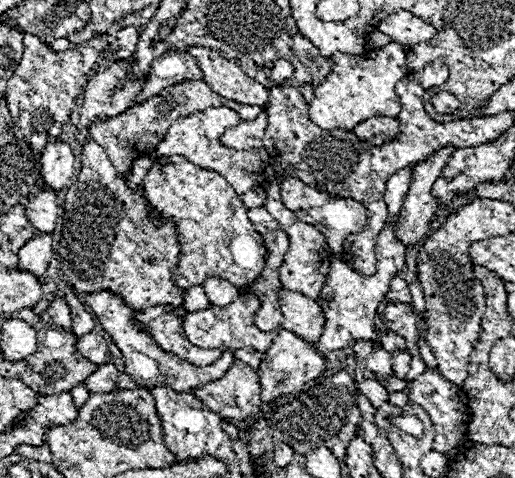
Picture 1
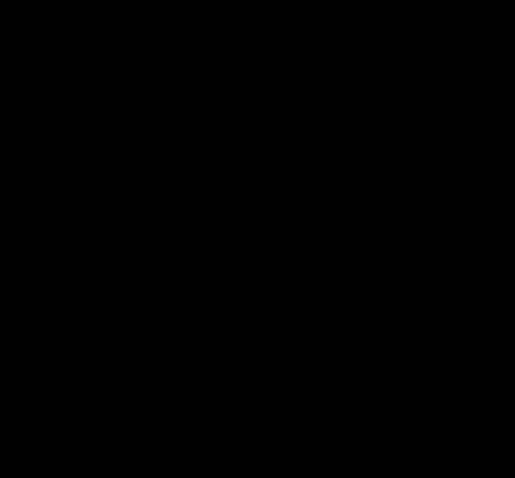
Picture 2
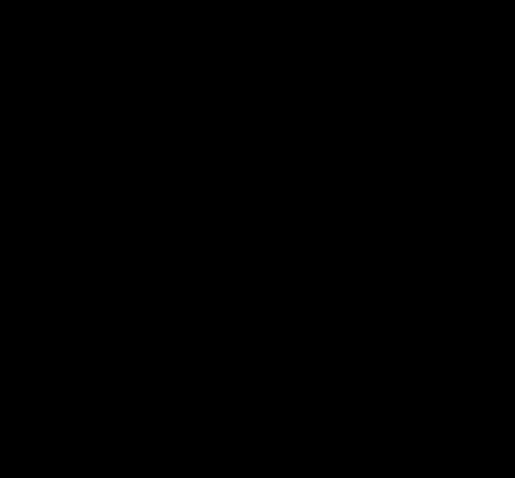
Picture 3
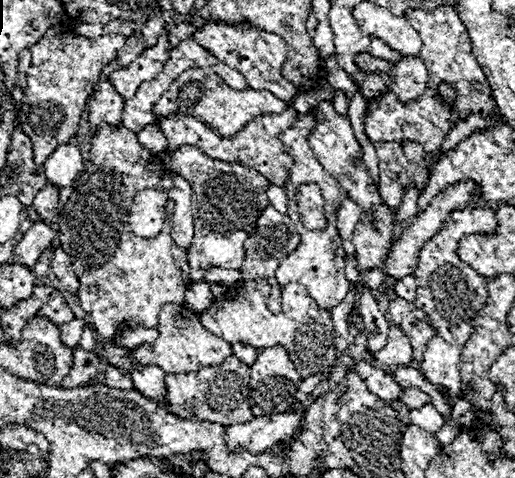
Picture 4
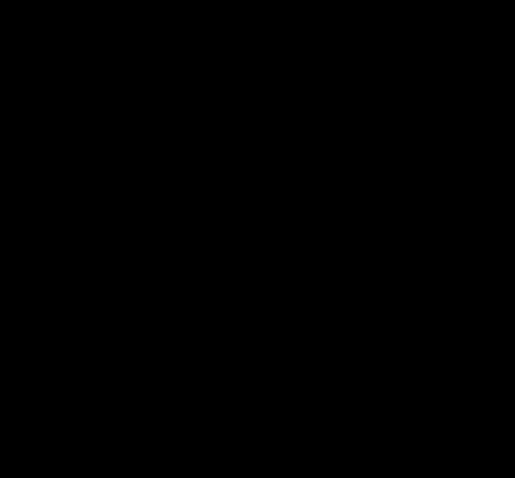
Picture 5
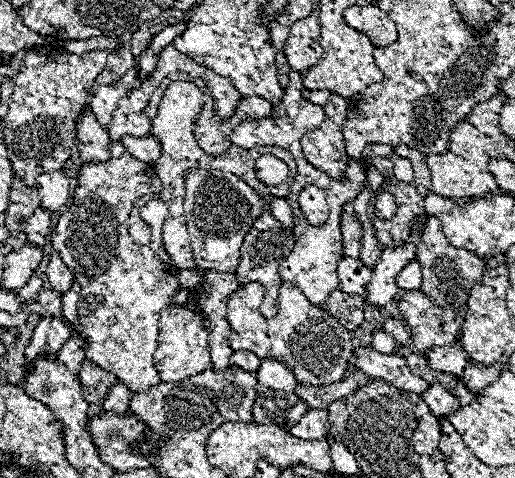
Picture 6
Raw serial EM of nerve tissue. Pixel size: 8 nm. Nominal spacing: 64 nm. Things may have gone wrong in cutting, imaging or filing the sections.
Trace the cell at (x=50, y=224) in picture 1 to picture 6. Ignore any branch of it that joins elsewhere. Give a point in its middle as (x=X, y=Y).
(x=40, y=221)

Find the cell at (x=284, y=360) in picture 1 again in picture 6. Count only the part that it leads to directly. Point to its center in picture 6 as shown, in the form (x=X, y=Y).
(x=276, y=383)

